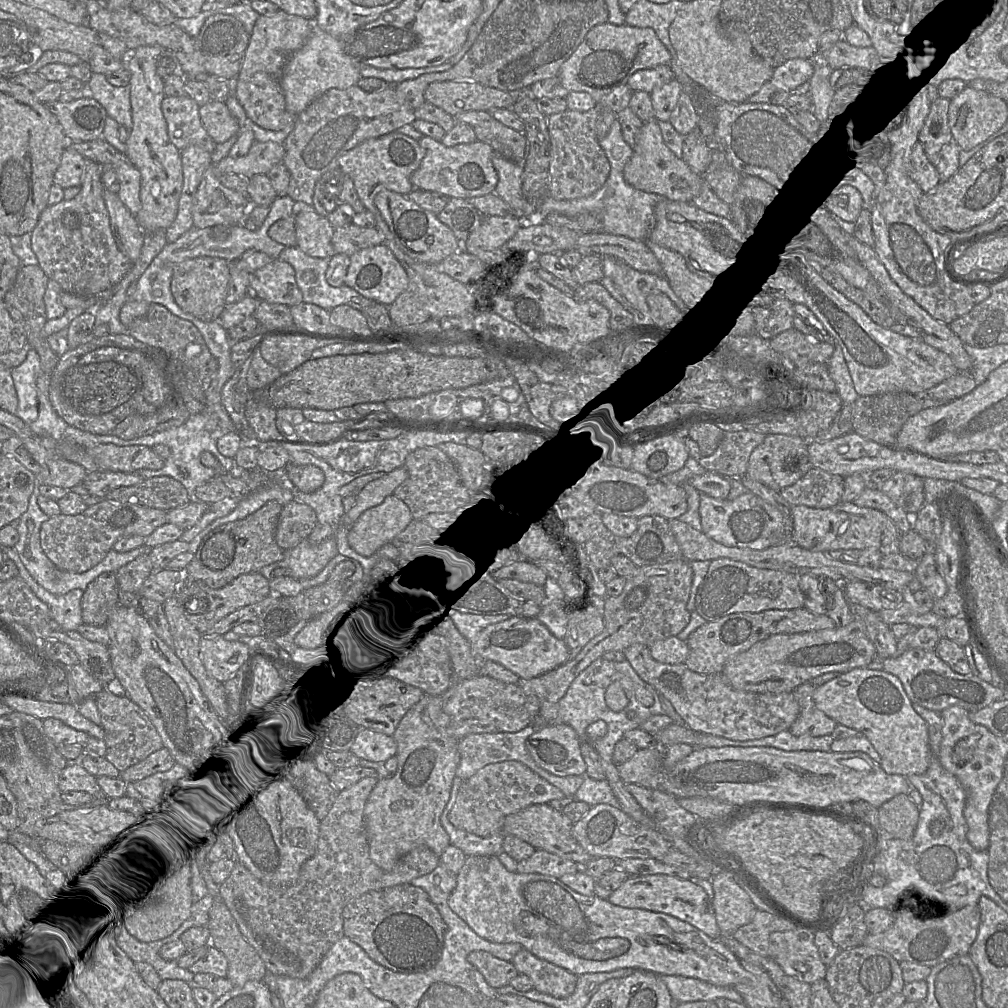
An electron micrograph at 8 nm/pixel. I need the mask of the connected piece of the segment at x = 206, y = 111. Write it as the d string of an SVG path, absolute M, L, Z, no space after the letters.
M208 101L200 107L199 114L204 128L216 144L227 141L240 130L238 120L231 114L226 102Z

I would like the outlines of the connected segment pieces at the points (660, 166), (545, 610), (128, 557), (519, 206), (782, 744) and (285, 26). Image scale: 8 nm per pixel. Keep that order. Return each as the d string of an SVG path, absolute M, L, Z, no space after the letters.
M657 119L644 122L636 135L633 154L623 171L625 181L647 193L658 194L671 201L692 202L700 193L702 175L694 172L682 158L678 158L664 143Z
M547 576L547 601L541 607L536 618L559 639L563 639L566 630L568 608L565 595L560 588Z
M37 482L30 497L28 508L25 513L19 518L19 523L16 527L19 533L19 541L12 548L12 551L16 554L16 556L21 561L29 575L34 579L34 581L50 593L55 595L63 595L73 589L81 589L84 591L87 588L88 584L100 574L104 572L116 573L122 566L133 561L139 555L151 549L146 547L145 545L127 552L117 552L114 549L111 549L102 561L100 561L97 565L95 565L88 571L82 573L59 569L46 557L40 546L40 526L50 517L42 512L36 503L37 497L39 496L38 485L39 484Z
M497 153L494 154L492 162L499 178L495 194L507 203L520 219L535 215L536 203L528 201L523 195L522 164L516 164Z
M785 730L773 736L754 740L745 740L745 742L741 742L741 747L766 746L784 751L807 750L827 752L831 751L833 740L834 739L831 734L821 737L794 736L789 730Z
M282 10L257 19L240 72L233 82L233 94L247 117L257 126L279 131L294 124L296 116L286 109L281 79L289 59L305 45L313 29L314 21Z

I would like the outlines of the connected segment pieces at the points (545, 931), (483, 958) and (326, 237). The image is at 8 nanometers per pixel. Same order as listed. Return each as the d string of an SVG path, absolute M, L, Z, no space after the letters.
M467 856L463 867L456 874L456 886L448 899L448 905L478 936L494 943L518 943L536 957L562 967L575 975L586 973L610 972L621 968L632 968L653 972L655 975L677 975L697 978L714 985L733 987L741 980L752 979L752 974L745 970L740 960L721 941L711 939L707 934L693 925L674 916L639 908L624 908L602 899L596 894L583 895L560 879L537 873L517 873L508 871L497 856Z
M472 951L468 954L467 960L492 988L510 984L510 981L519 974L511 961L499 959L487 951Z
M295 202L292 209L295 221L297 247L315 258L332 257L334 227L326 217L319 215L312 205Z

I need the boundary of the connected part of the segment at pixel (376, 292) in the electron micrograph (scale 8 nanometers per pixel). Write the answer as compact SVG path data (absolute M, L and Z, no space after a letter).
M380 244L350 256L344 284L365 298L389 306L406 290L409 278L393 252L384 244Z

